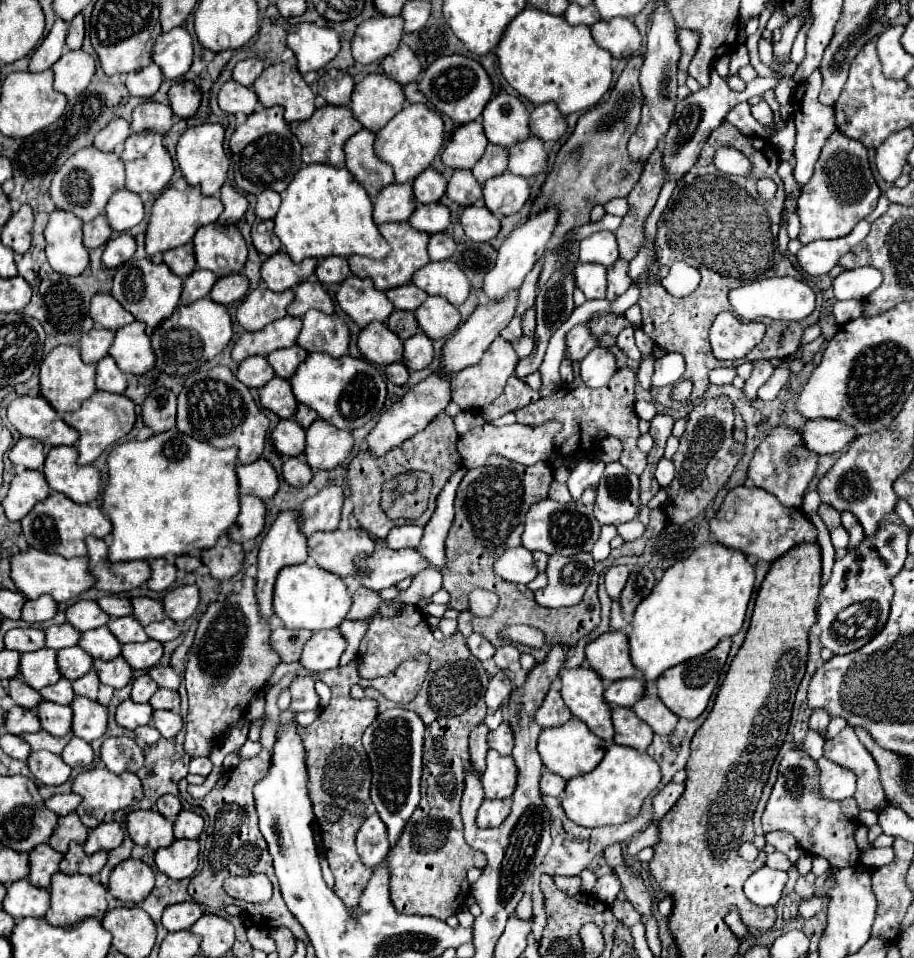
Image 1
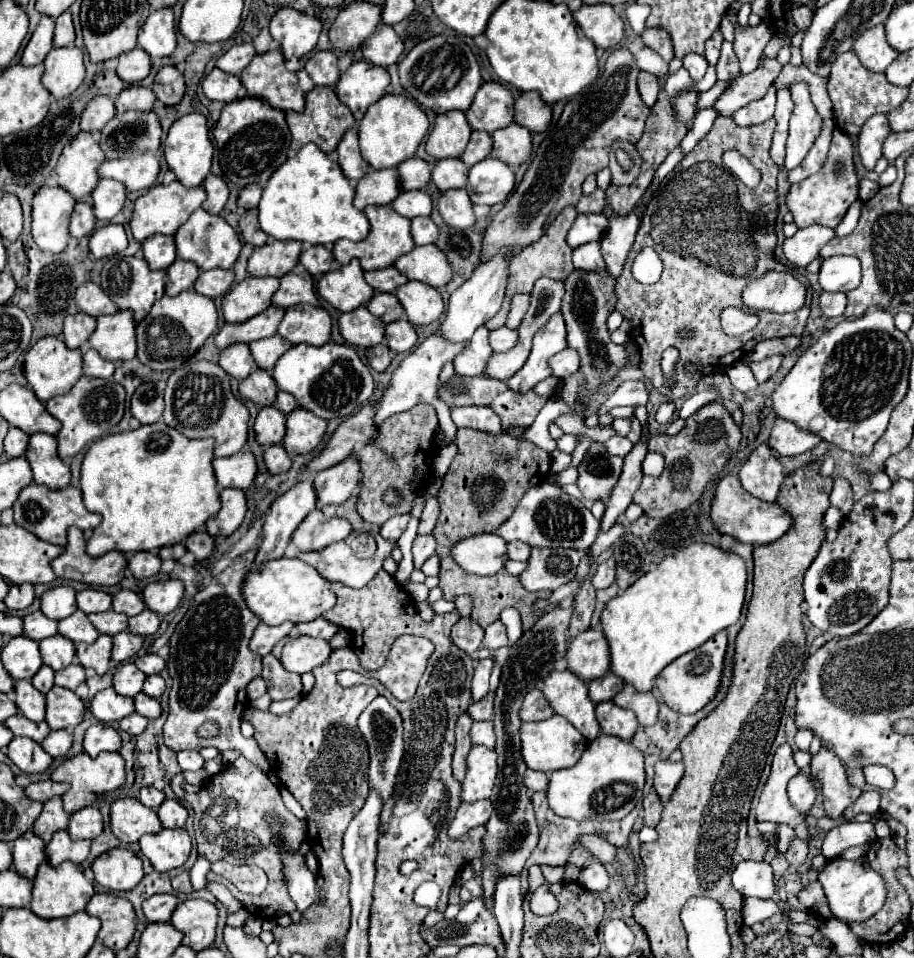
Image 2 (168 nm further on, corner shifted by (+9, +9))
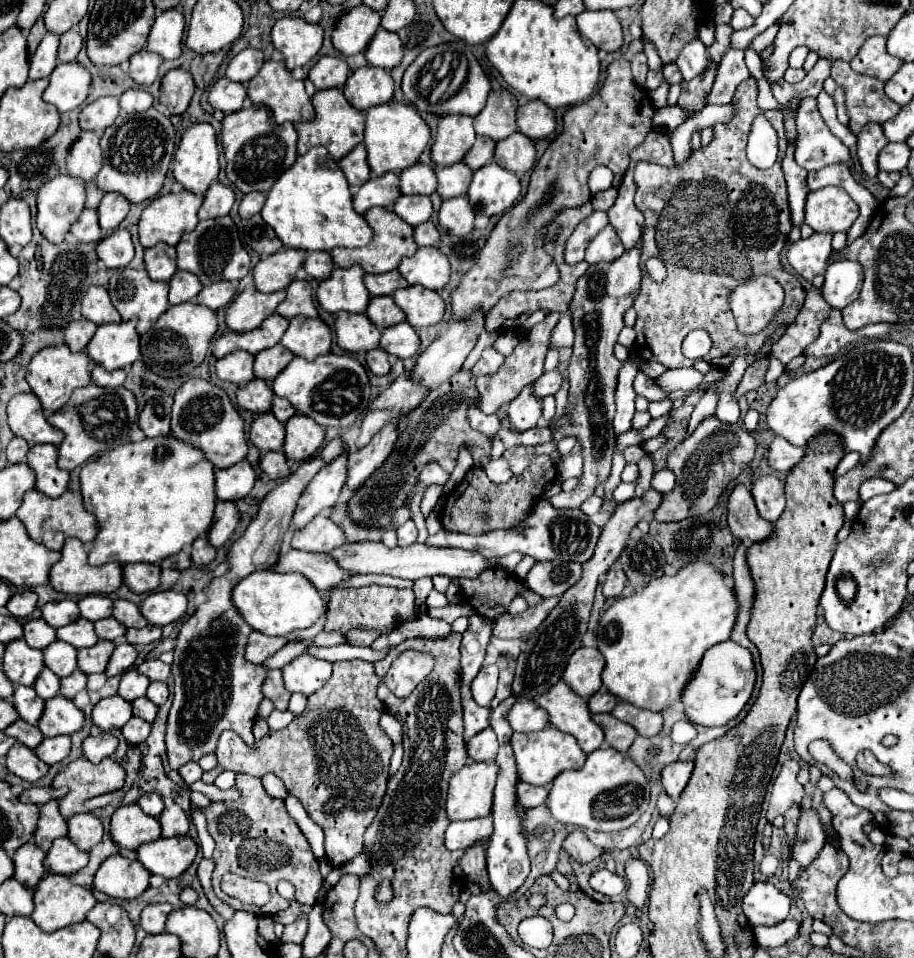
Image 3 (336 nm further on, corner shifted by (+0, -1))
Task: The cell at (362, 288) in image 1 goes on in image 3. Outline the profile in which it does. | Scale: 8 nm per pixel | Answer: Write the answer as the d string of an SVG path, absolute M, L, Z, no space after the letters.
M352 265L350 269L336 267L328 279L320 281L316 289L316 301L328 313L364 313L370 301L370 293L364 287L362 277L364 271L360 265Z

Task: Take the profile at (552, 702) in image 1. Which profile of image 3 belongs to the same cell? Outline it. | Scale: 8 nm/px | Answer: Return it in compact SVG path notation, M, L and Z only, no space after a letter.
M532 699L516 701L510 711L506 713L506 721L514 731L540 731L548 727L548 713L540 709Z

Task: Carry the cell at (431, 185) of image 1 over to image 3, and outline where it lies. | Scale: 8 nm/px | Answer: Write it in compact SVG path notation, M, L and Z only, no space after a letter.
M416 163L400 173L400 191L404 195L430 195L436 191L434 169Z

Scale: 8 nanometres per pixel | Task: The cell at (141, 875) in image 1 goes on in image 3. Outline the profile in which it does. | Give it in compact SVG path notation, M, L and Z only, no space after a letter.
M122 855L108 857L94 875L94 889L114 899L136 899L148 889L150 873L138 861Z

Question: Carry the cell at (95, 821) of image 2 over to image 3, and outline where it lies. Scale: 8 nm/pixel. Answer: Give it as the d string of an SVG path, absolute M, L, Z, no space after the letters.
M92 813L74 815L66 823L68 823L68 839L72 839L72 843L82 851L90 851L102 839L104 833L102 823Z

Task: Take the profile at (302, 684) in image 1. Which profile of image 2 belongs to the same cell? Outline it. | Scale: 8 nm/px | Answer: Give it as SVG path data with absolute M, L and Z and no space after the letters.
M273 655L263 657L263 679L267 681L267 687L269 687L267 693L271 695L273 701L299 697L303 691L301 675L295 675L283 669L281 661L275 659Z

